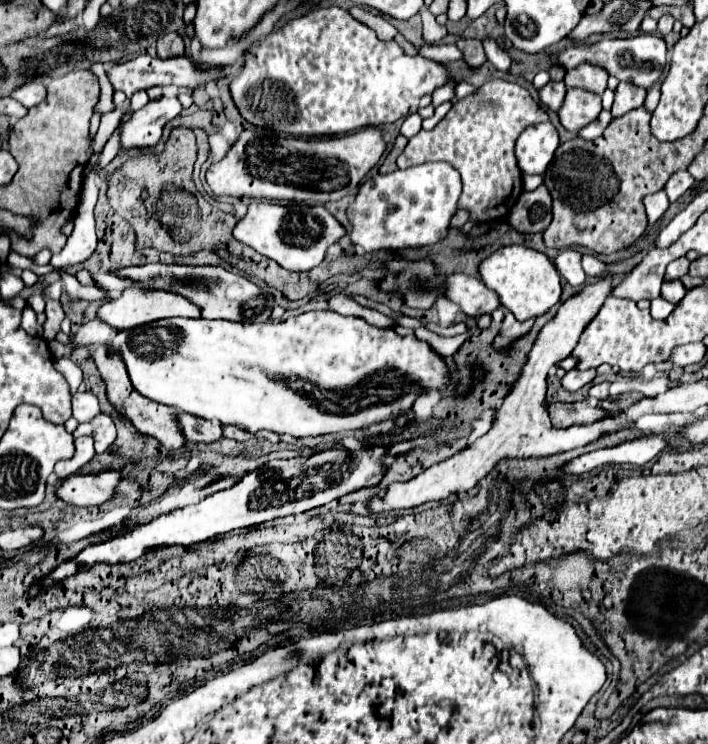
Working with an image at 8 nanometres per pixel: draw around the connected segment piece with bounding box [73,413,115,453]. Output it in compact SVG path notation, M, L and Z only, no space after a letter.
M99 413L91 421L81 423L73 435L75 437L79 437L79 435L93 435L95 451L103 453L115 441L115 425L113 425L113 419L109 415Z

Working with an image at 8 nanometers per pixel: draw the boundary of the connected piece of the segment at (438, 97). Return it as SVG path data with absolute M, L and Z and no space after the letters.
M451 79L451 81L447 81L445 85L441 85L441 87L437 87L435 91L433 91L433 107L437 107L437 105L441 105L441 103L445 103L445 101L453 101L455 99L455 87L457 87L457 79Z

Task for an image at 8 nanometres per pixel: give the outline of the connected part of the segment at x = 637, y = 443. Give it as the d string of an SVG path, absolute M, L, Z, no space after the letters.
M659 435L655 437L645 437L645 439L635 439L635 441L623 441L621 445L609 447L609 449L597 449L593 453L585 453L565 465L565 471L581 475L587 471L593 471L601 465L645 465L653 457L657 457L663 449L667 447L667 441Z

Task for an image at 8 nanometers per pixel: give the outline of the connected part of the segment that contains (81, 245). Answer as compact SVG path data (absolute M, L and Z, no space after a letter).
M101 154L93 155L89 162L89 174L85 182L85 187L81 191L79 207L75 211L75 229L71 237L67 239L67 245L61 253L55 253L51 257L51 265L55 269L63 269L69 265L77 265L81 261L87 261L95 247L97 247L97 237L95 237L95 219L93 219L93 207L98 200L99 189L95 184L95 166Z

